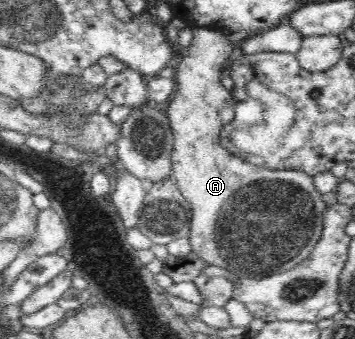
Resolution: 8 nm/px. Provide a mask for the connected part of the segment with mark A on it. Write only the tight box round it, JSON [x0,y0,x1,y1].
[164,27,328,279]

